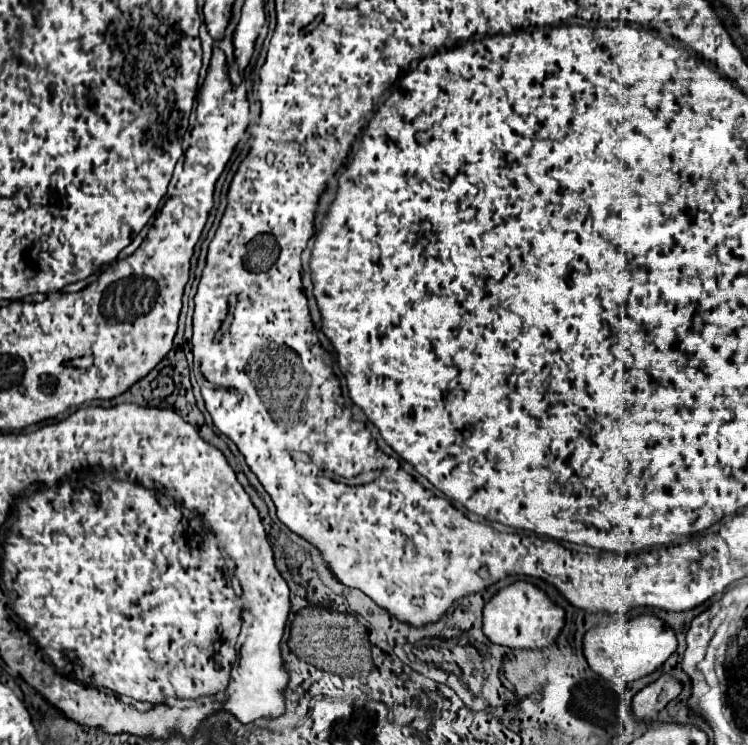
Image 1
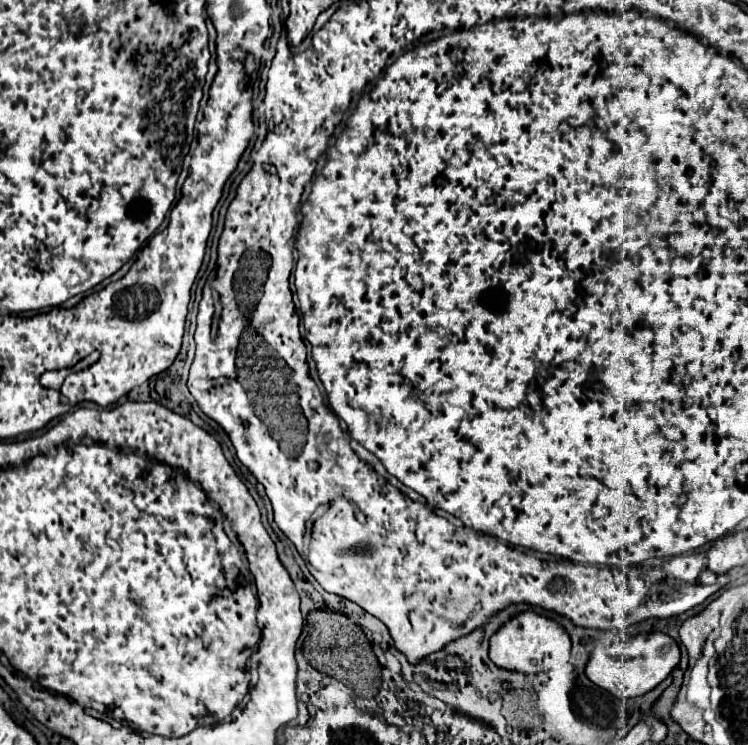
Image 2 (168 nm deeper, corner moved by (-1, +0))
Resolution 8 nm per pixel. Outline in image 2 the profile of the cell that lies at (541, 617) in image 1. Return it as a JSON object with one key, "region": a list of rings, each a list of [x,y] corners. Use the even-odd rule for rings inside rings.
{"region":[[[531,610],[519,613],[519,616],[503,624],[491,636],[489,644],[491,644],[489,658],[497,668],[521,674],[547,672],[557,664],[565,664],[569,662],[569,650],[571,650],[571,640],[565,634],[565,630],[559,624],[555,624],[555,620],[541,618],[538,613]]]}

